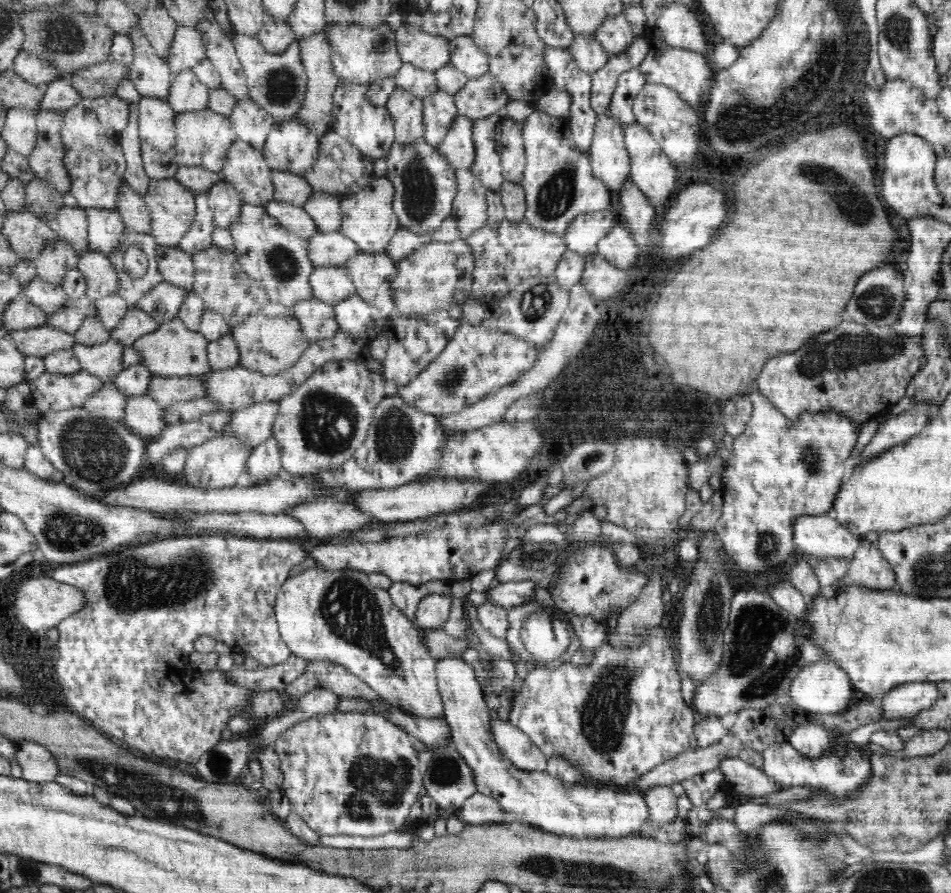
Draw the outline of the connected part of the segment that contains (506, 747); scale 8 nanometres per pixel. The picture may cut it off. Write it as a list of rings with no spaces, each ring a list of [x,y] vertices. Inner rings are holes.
[[[493,715],[490,720],[496,745],[500,752],[516,767],[526,772],[546,771],[547,758],[544,753],[523,734],[519,728]]]

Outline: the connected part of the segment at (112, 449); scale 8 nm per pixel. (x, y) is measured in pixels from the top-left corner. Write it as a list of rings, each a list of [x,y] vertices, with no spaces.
[[[84,408],[47,410],[39,418],[38,442],[44,457],[64,475],[63,484],[83,495],[104,497],[110,490],[133,482],[134,474],[146,469],[147,440],[131,431],[123,422],[86,414]]]

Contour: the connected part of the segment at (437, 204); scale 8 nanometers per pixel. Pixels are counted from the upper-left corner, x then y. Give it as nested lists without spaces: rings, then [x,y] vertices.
[[[424,137],[414,144],[394,142],[386,156],[386,168],[386,176],[394,183],[392,206],[400,228],[406,227],[418,235],[430,235],[443,220],[452,217],[457,192],[455,169]]]

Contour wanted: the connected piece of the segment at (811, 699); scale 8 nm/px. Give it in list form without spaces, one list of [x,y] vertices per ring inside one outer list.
[[[818,660],[801,668],[798,675],[790,682],[788,694],[794,705],[816,715],[831,715],[842,713],[848,704],[852,702],[854,687],[850,677],[838,663],[832,660]]]

